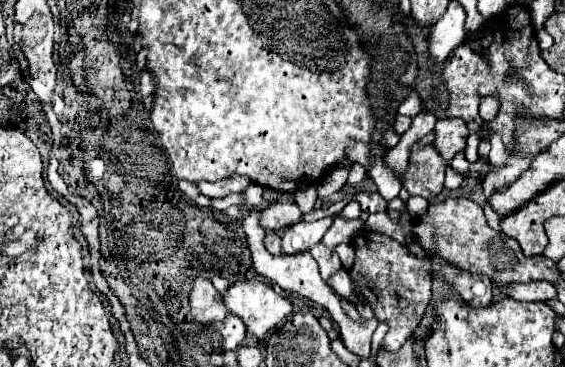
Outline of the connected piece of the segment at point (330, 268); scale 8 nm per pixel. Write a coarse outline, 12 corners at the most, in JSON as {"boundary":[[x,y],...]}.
{"boundary":[[322,244],[312,246],[310,254],[318,260],[322,280],[342,270],[336,252]]}

